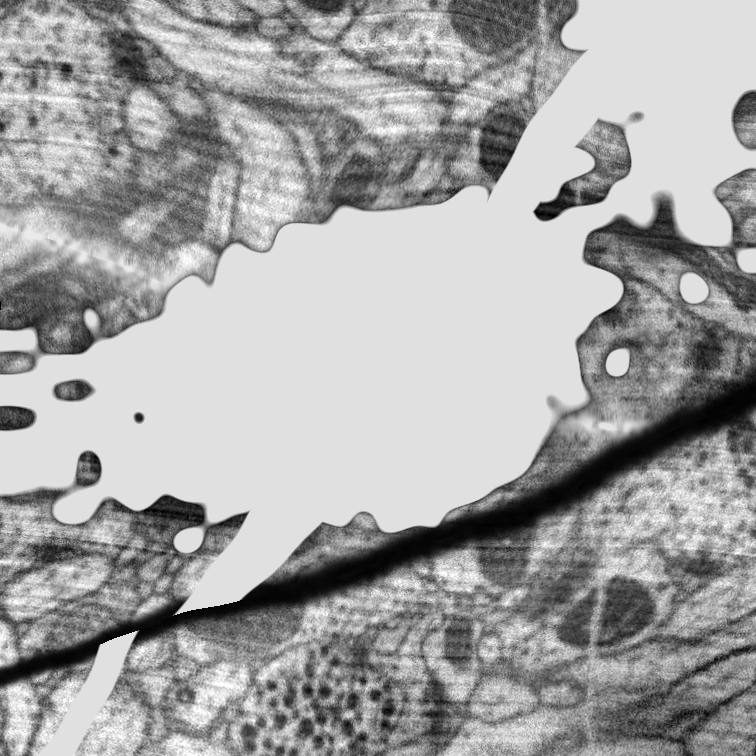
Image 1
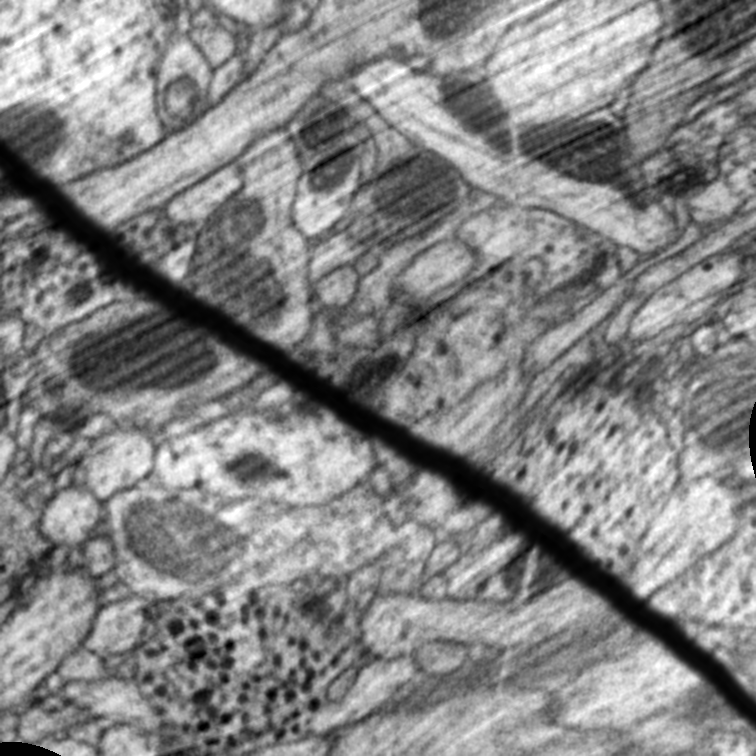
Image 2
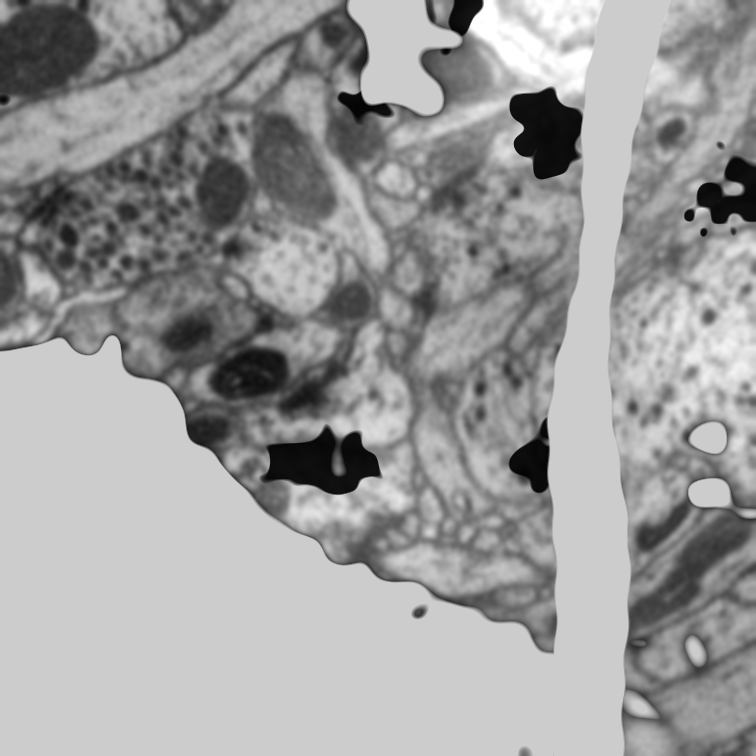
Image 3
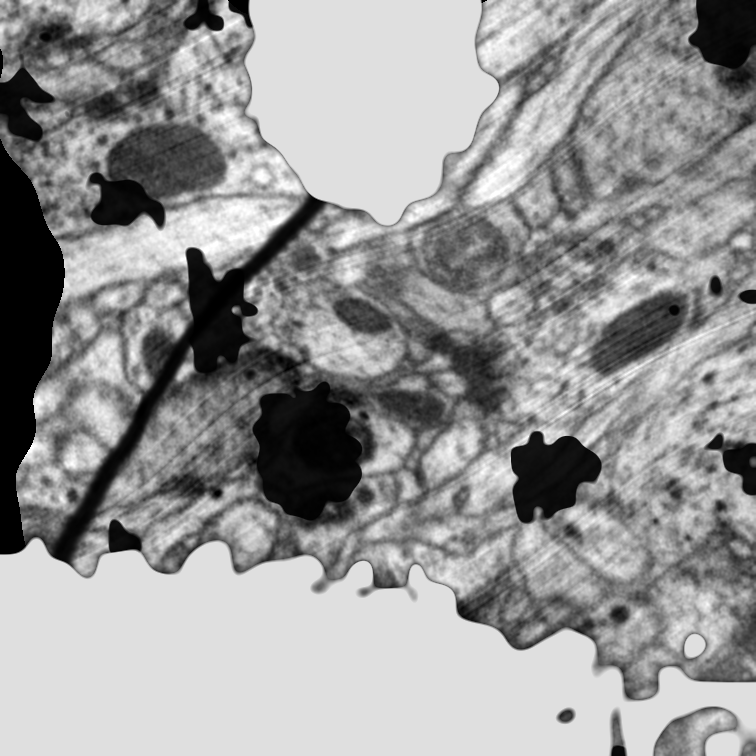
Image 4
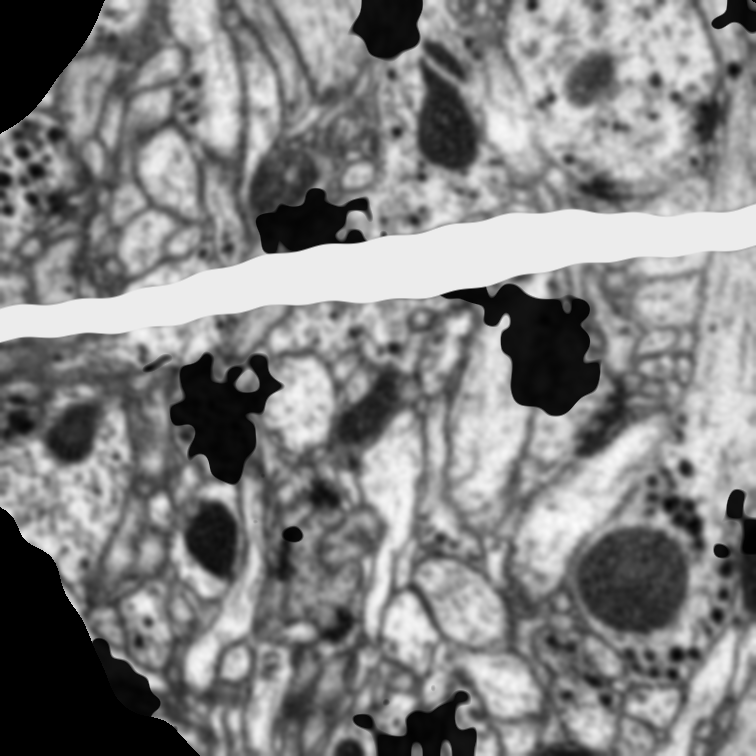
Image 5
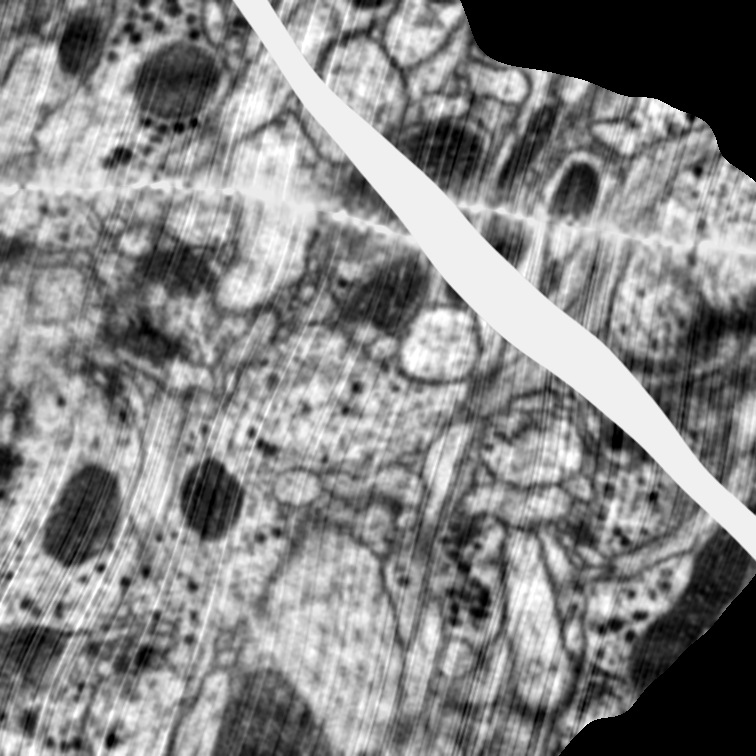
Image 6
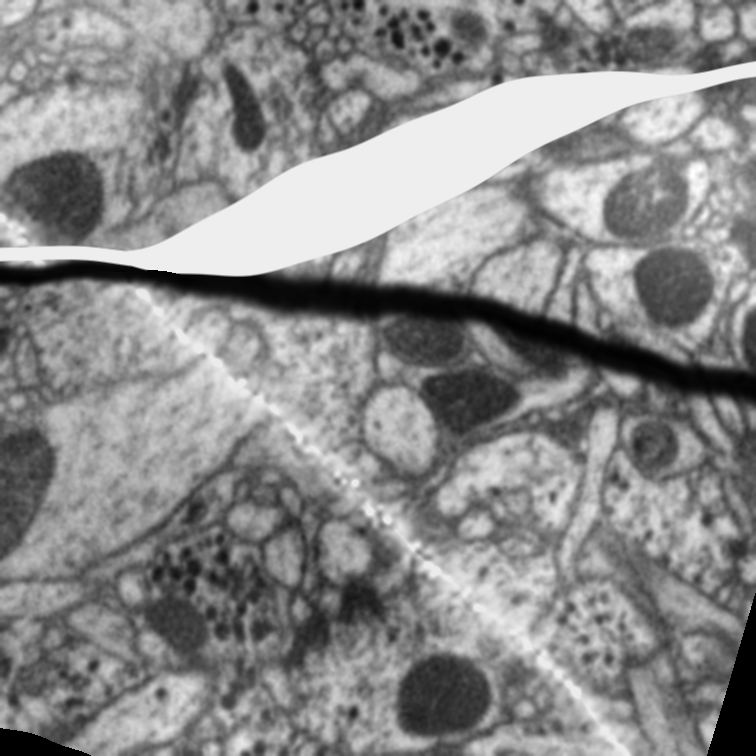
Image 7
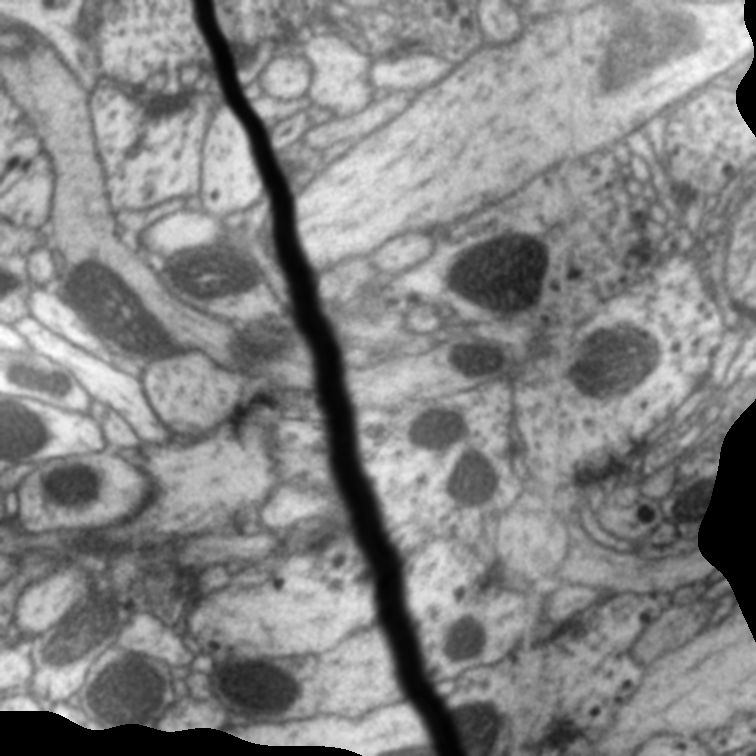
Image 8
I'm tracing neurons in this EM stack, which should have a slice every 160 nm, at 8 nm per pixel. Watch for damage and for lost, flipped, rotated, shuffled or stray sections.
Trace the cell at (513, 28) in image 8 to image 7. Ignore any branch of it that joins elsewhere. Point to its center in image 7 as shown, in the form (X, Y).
(132, 586)

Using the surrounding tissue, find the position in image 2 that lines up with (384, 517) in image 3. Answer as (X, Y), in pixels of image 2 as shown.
(346, 567)

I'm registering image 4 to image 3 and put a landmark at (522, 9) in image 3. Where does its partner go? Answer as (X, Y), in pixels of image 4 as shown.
(622, 103)

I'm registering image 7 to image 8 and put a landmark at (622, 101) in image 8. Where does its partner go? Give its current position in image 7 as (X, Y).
(23, 442)

